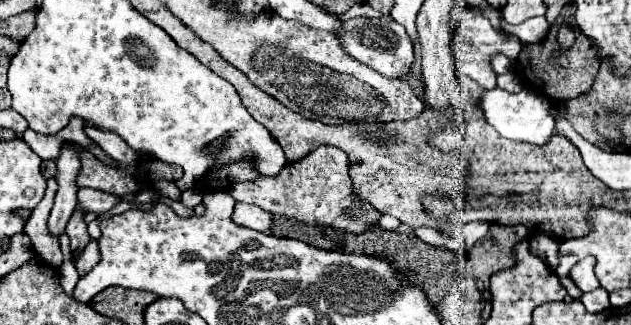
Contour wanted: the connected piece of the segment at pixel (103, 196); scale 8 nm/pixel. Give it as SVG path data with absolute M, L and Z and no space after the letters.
M79 189L77 193L77 199L81 203L81 207L87 211L87 213L97 213L99 217L105 215L109 209L113 209L119 201L117 195L111 195L111 193L105 193L105 191L99 191L99 189Z

